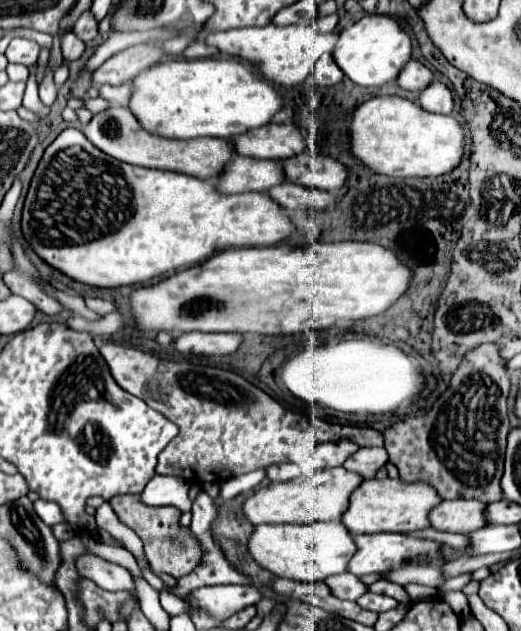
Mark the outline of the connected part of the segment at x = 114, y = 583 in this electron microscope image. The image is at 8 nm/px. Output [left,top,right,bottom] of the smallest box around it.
[77,555,135,591]

